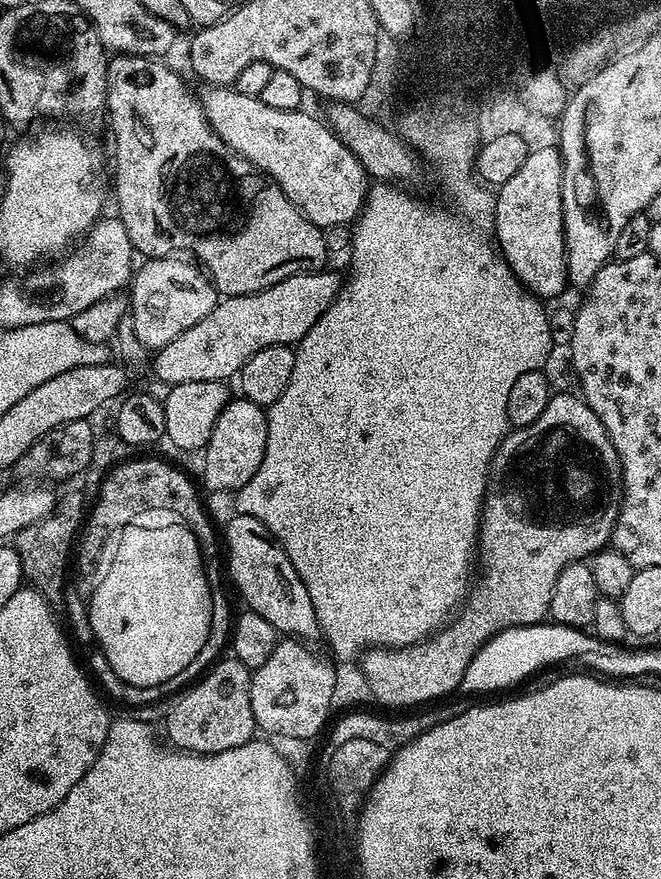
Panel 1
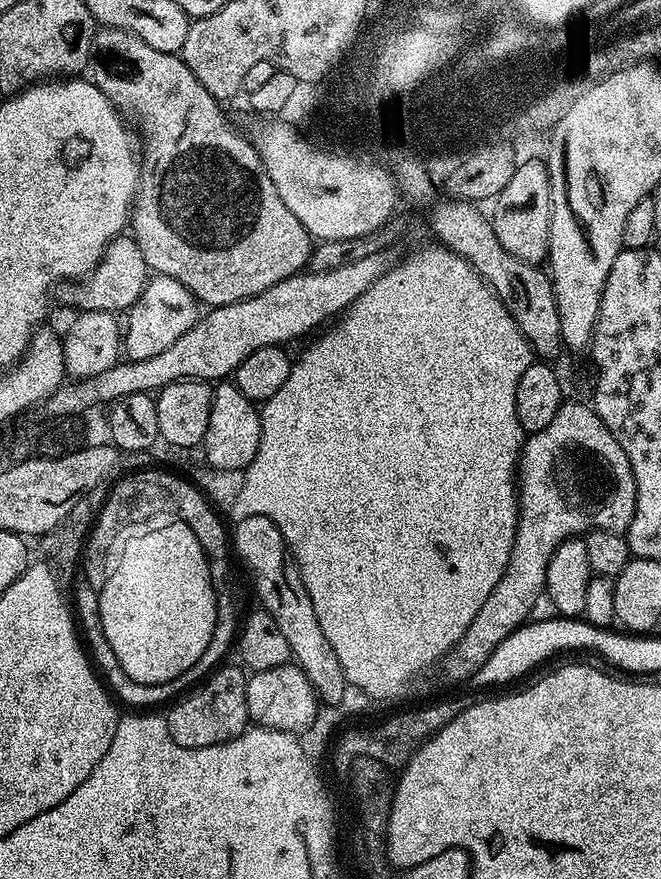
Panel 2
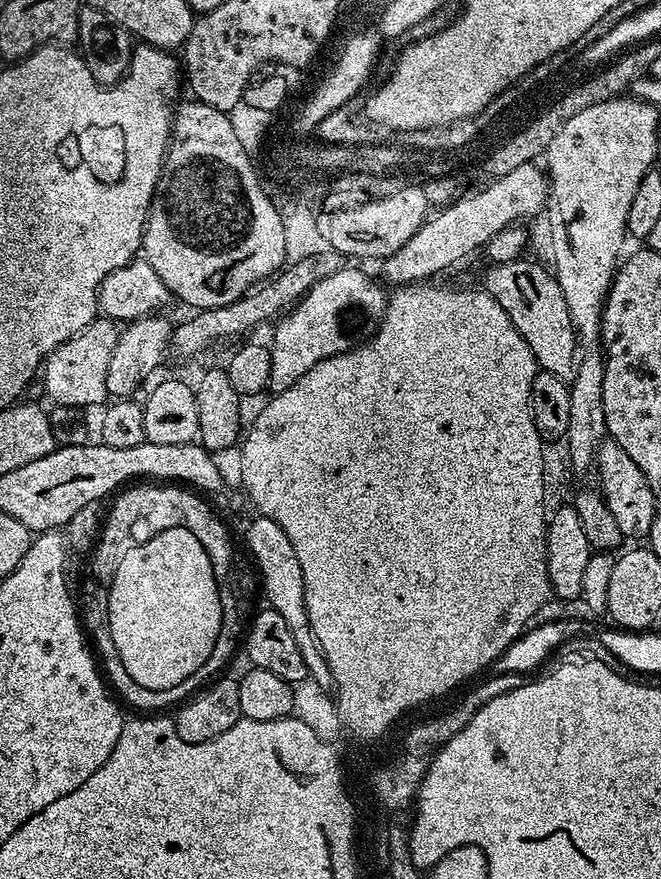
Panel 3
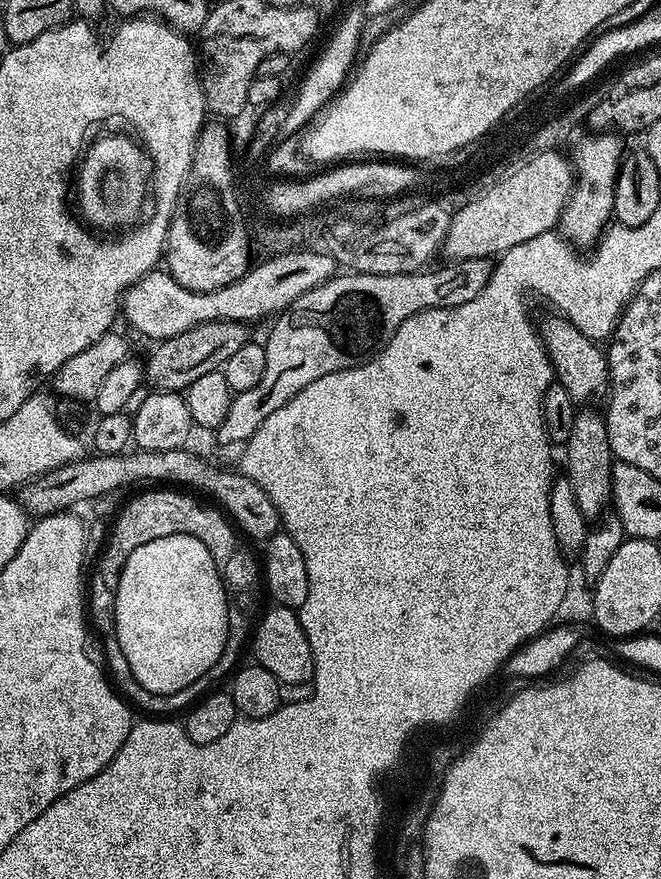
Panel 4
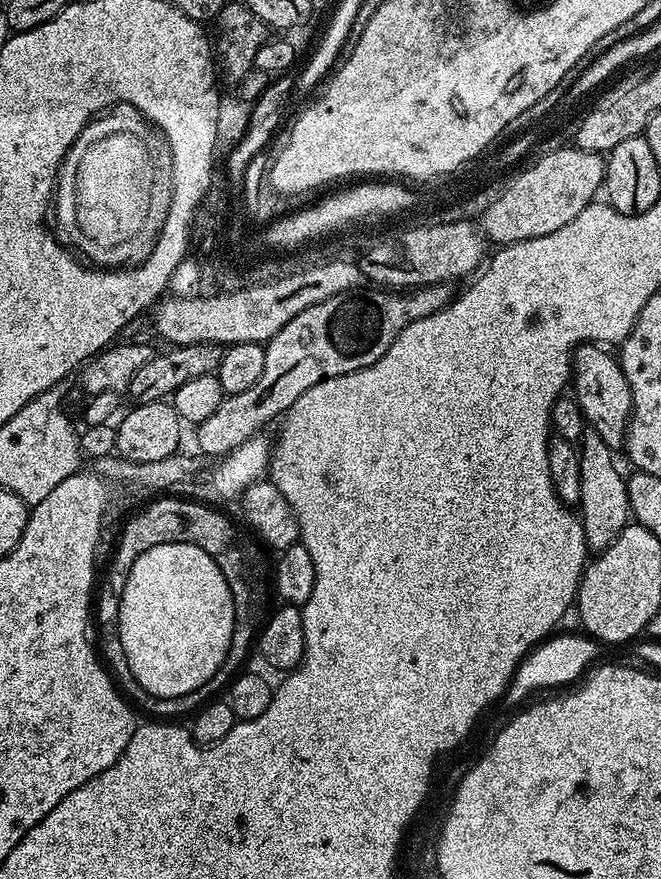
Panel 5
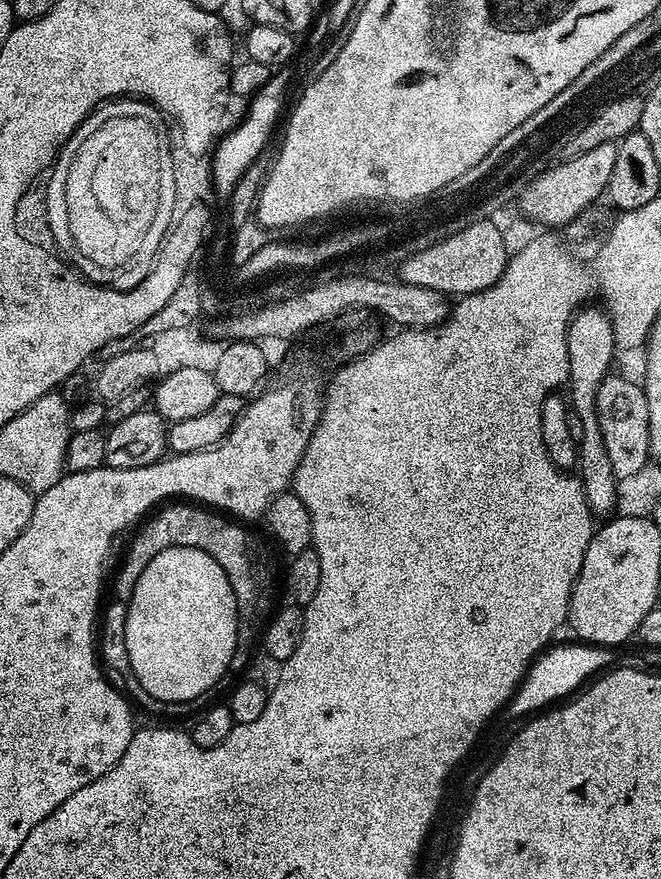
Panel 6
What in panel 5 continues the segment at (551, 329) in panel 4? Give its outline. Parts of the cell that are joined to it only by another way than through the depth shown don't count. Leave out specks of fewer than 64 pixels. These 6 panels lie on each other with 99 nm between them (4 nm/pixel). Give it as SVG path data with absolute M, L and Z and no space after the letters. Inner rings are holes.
M585 342L576 345L572 353L571 387L576 387L574 399L584 415L584 423L591 431L606 442L613 450L625 447L628 439L628 420L632 416L632 395L630 384L626 382L626 374L622 370L619 359L612 356L607 347Z

